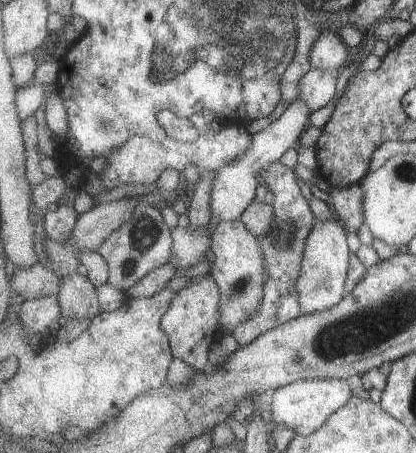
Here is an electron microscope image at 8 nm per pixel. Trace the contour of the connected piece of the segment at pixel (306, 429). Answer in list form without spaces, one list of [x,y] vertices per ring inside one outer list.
[[[339,378],[299,380],[275,390],[272,395],[271,427],[287,426],[297,435],[308,436],[320,428],[330,415],[347,405],[355,395],[349,381]]]

